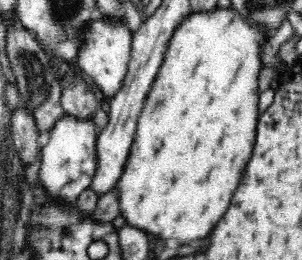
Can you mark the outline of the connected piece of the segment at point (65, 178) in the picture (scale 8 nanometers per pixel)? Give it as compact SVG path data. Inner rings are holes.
M64 116L59 118L49 132L49 142L42 148L39 183L47 191L54 204L73 204L79 194L89 188L93 174L97 170L97 138L93 119L79 120L77 117Z

